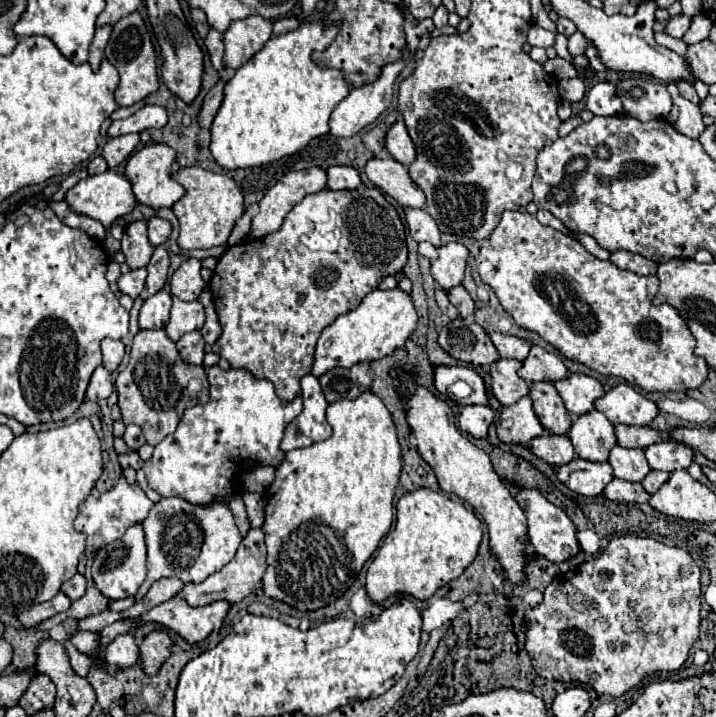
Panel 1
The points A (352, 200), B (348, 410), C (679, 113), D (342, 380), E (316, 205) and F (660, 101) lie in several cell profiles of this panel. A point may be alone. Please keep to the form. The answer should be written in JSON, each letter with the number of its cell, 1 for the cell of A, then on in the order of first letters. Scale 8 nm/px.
{"A":1,"B":2,"C":3,"D":4,"E":1,"F":5}

